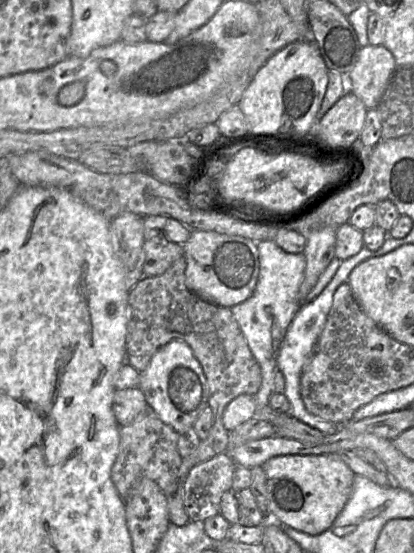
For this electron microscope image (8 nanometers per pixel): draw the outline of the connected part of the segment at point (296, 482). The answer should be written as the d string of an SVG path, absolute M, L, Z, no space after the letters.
M338 454L275 456L263 468L272 519L309 535L329 529L352 494L355 474Z

